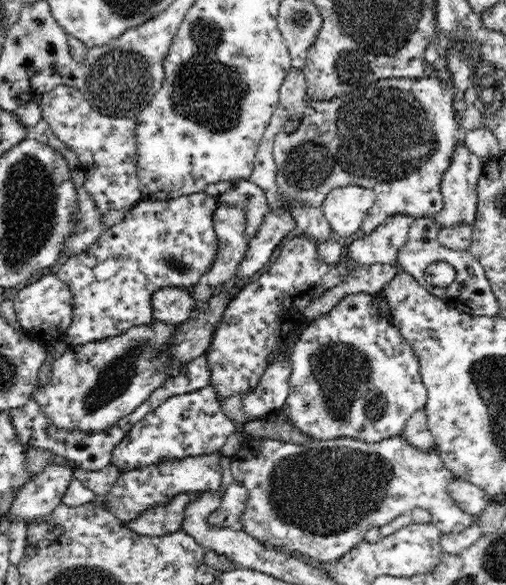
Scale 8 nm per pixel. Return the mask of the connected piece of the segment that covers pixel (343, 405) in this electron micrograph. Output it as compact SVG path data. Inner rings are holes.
M369 292L354 294L344 297L331 311L315 316L315 323L301 320L298 338L289 353L290 392L280 411L309 439L353 438L375 443L399 436L407 420L427 403L428 391L420 376L419 360L392 320L379 315L383 299Z

